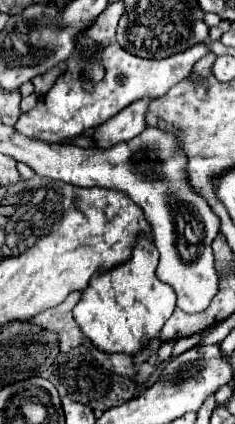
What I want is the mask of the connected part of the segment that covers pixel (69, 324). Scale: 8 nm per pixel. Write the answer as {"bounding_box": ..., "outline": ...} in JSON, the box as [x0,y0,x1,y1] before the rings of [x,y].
{"bounding_box":[30,292,86,352],"outline":[[[72,292],[62,304],[48,308],[46,312],[42,312],[30,320],[38,326],[52,328],[52,332],[56,332],[62,338],[62,342],[60,342],[62,352],[70,352],[72,348],[78,348],[86,342],[84,334],[80,332],[78,324],[72,318],[72,308],[78,304],[78,300],[80,300],[80,292]]]}

